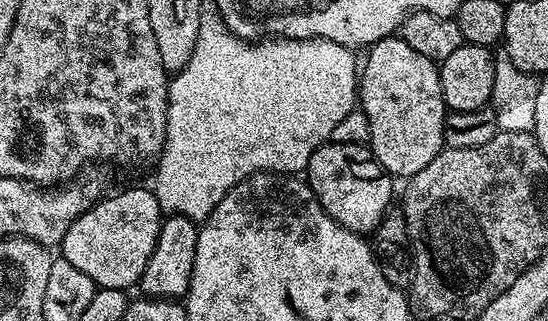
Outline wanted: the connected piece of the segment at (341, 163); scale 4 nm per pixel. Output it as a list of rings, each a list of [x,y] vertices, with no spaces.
[[[323,142],[314,151],[312,158],[308,158],[304,179],[310,185],[312,194],[316,194],[323,210],[340,226],[344,226],[353,232],[373,234],[380,226],[384,214],[391,211],[390,199],[394,196],[395,181],[390,173],[380,166],[380,162],[374,157],[373,152],[370,151],[367,145]]]

